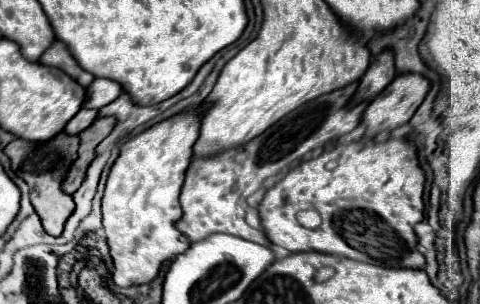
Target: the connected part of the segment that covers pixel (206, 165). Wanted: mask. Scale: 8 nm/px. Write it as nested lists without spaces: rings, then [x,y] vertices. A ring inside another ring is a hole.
[[[330,92],[330,94],[322,94],[322,98],[316,98],[314,102],[308,102],[306,106],[302,106],[302,110],[294,110],[294,114],[288,114],[286,118],[270,126],[266,134],[258,134],[258,138],[252,138],[250,142],[246,142],[246,146],[240,146],[236,150],[234,160],[232,160],[232,150],[222,150],[214,156],[202,156],[202,158],[192,160],[186,172],[182,194],[180,194],[184,216],[178,222],[178,228],[192,242],[198,242],[214,232],[224,232],[224,234],[232,234],[244,240],[258,242],[262,246],[272,246],[262,230],[254,230],[246,224],[246,220],[242,220],[244,210],[246,210],[246,198],[260,188],[260,182],[266,176],[276,176],[280,170],[288,168],[292,162],[302,160],[314,148],[322,148],[330,140],[334,140],[334,138],[326,138],[328,134],[322,134],[322,128],[326,120],[338,112],[330,108],[330,104],[336,100],[338,100],[336,92]],[[312,104],[314,108],[312,108],[312,120],[310,120]]]

